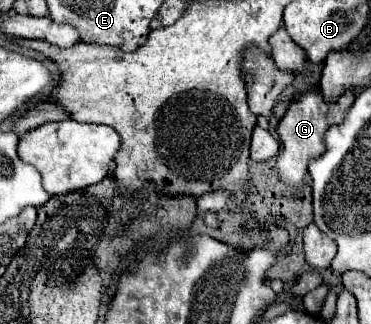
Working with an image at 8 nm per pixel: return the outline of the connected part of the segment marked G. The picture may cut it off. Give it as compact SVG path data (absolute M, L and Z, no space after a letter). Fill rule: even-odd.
M313 91L313 93L301 95L297 101L291 103L285 117L277 125L279 139L283 141L283 149L277 155L277 175L279 175L279 181L291 193L305 185L309 161L321 157L327 151L325 149L325 133L327 133L327 129L333 127L333 125L343 123L343 117L345 117L347 109L353 105L353 101L355 101L355 93L343 93L341 101L337 101L337 105L325 105L321 93Z

